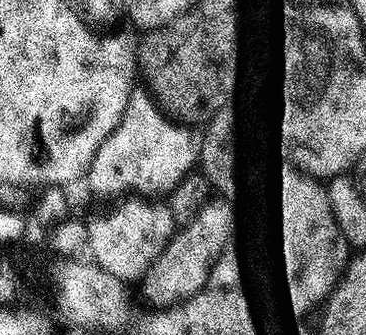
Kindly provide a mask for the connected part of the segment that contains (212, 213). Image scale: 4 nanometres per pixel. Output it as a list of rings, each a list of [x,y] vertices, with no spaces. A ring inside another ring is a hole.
[[[215,203],[205,204],[196,213],[192,223],[185,224],[180,231],[178,228],[163,252],[155,259],[155,264],[142,276],[143,295],[151,305],[156,308],[167,307],[204,290],[212,278],[215,260],[227,240],[228,230],[227,211]]]

